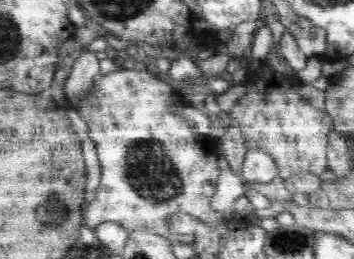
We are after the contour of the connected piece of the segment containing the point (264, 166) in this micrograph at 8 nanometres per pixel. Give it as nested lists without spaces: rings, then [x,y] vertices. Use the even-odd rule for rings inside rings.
[[[252,148],[245,153],[240,176],[249,184],[268,183],[278,176],[278,166],[272,156],[262,148]]]

